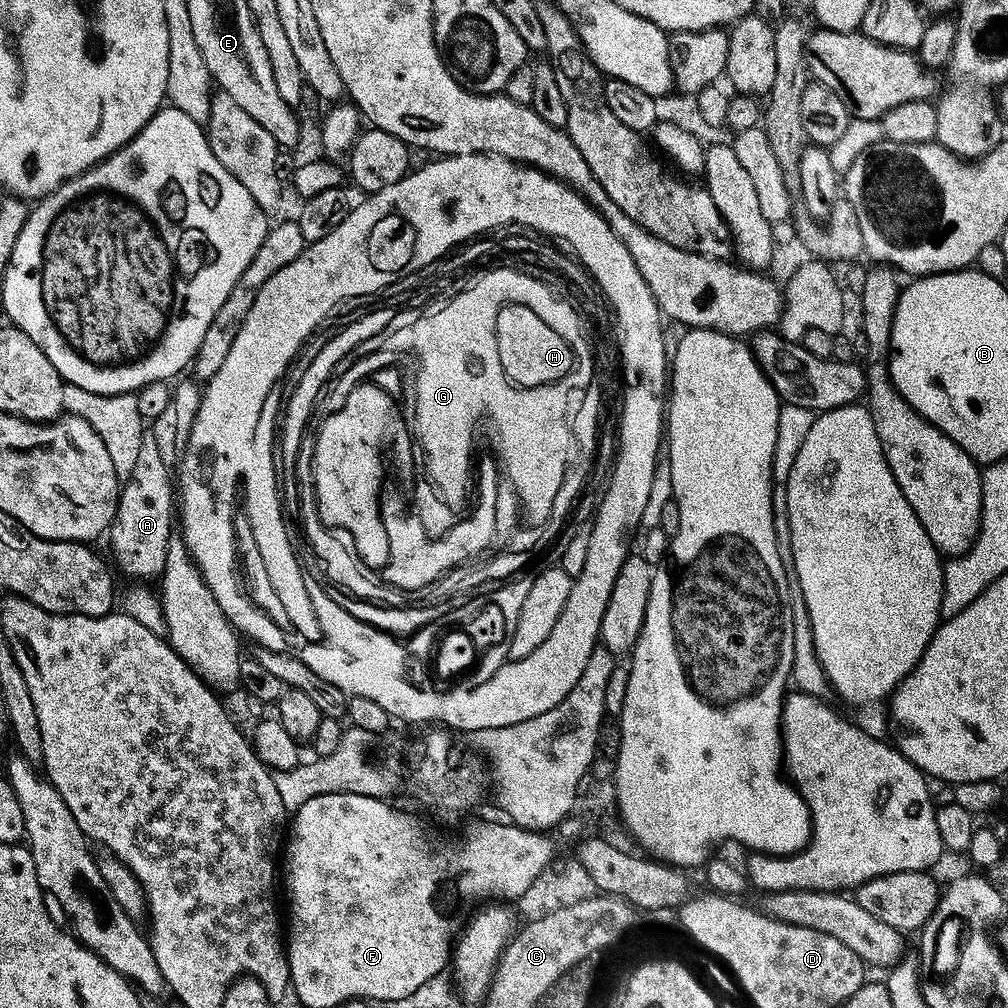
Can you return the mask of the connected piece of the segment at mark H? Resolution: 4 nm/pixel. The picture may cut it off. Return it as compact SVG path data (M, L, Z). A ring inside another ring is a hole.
M494 300L494 326L498 330L500 338L500 348L494 350L496 362L500 368L500 376L508 380L512 386L524 386L530 388L528 392L536 392L542 388L556 388L562 384L566 378L578 372L578 362L580 354L576 354L576 346L564 336L564 322L560 320L558 326L552 326L536 308L522 300Z

